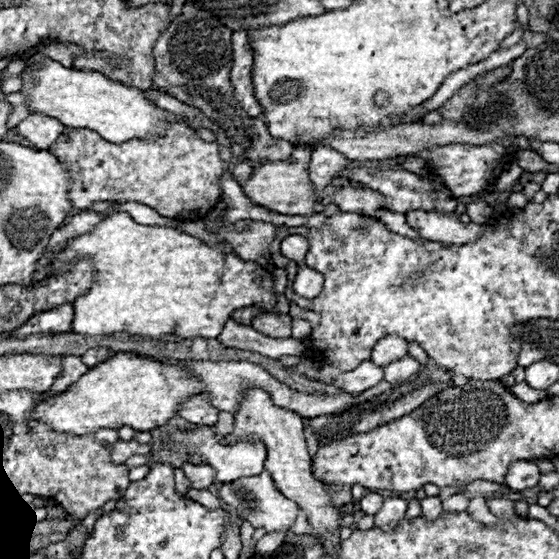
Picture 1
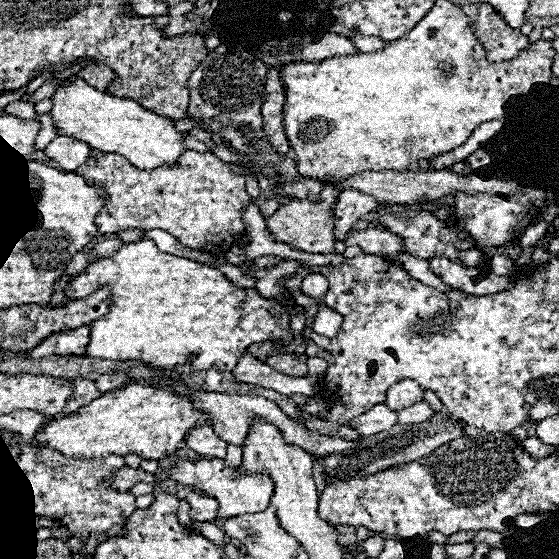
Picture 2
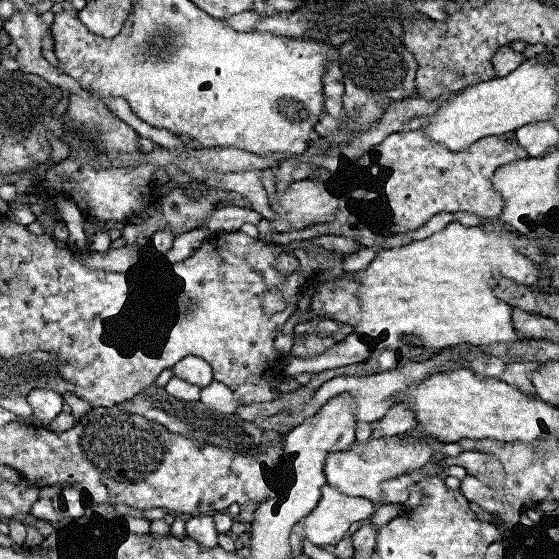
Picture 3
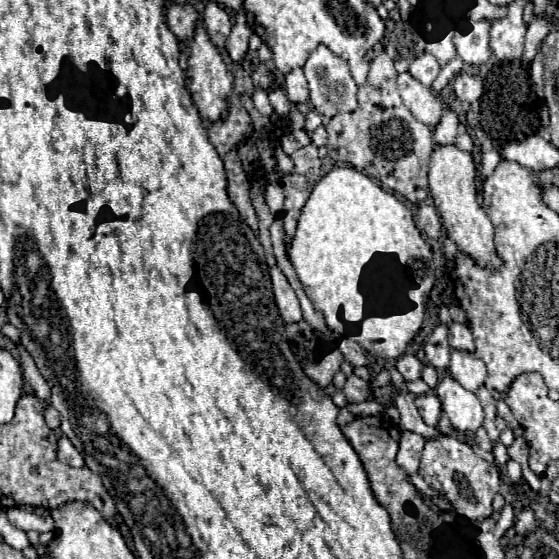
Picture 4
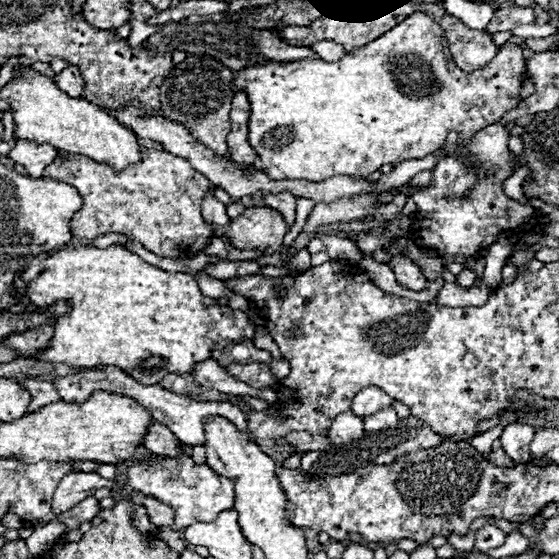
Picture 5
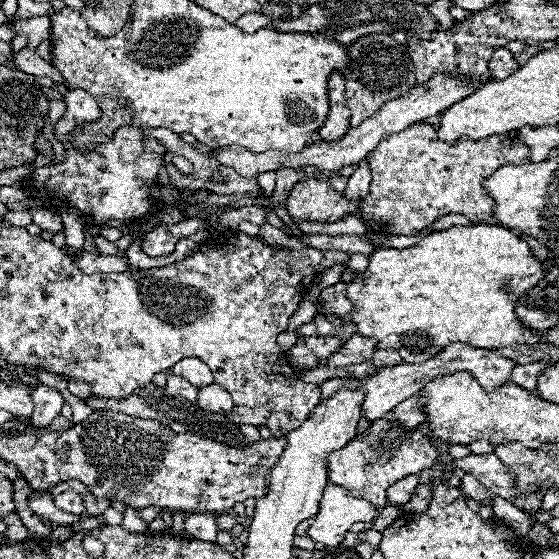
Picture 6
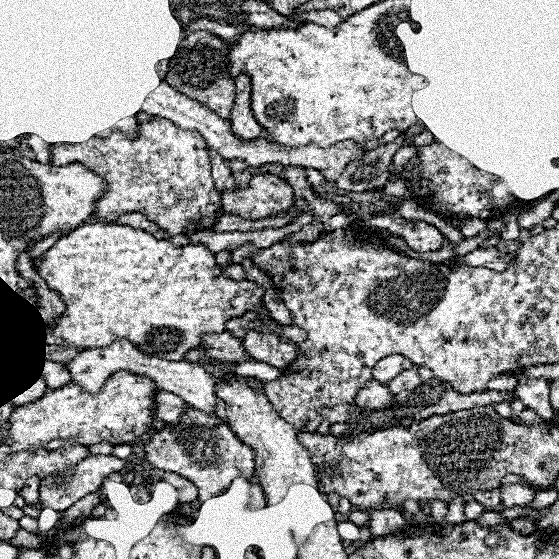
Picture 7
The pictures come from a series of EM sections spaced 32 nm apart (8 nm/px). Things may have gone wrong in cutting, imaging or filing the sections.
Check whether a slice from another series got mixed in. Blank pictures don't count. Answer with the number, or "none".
4

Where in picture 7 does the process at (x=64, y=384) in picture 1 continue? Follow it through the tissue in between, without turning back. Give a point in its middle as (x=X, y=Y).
(x=57, y=376)

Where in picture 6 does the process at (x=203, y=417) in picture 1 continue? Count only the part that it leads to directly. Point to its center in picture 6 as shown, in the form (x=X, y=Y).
(x=408, y=415)

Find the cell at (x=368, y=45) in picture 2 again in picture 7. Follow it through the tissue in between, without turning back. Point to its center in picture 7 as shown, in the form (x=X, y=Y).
(x=329, y=19)

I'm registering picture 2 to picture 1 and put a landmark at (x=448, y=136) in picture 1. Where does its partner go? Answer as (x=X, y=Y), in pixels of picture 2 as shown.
(x=476, y=185)

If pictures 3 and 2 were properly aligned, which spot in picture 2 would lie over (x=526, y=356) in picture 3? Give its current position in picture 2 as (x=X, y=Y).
(x=72, y=372)

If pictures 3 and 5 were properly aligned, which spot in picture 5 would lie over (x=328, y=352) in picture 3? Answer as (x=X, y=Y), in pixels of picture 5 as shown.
(x=236, y=378)

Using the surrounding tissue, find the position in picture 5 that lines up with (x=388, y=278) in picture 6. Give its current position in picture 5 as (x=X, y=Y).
(x=179, y=301)

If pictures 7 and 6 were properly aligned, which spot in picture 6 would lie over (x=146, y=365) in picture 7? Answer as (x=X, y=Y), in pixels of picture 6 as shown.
(x=438, y=367)

